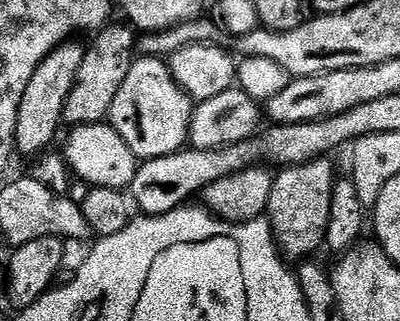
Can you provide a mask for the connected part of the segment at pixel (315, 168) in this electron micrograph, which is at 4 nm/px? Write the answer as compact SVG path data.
M320 158L307 164L292 164L275 176L265 219L271 223L271 232L284 257L311 258L319 247L324 247L329 230L329 210L333 206L337 183L335 168L331 162L330 159Z

